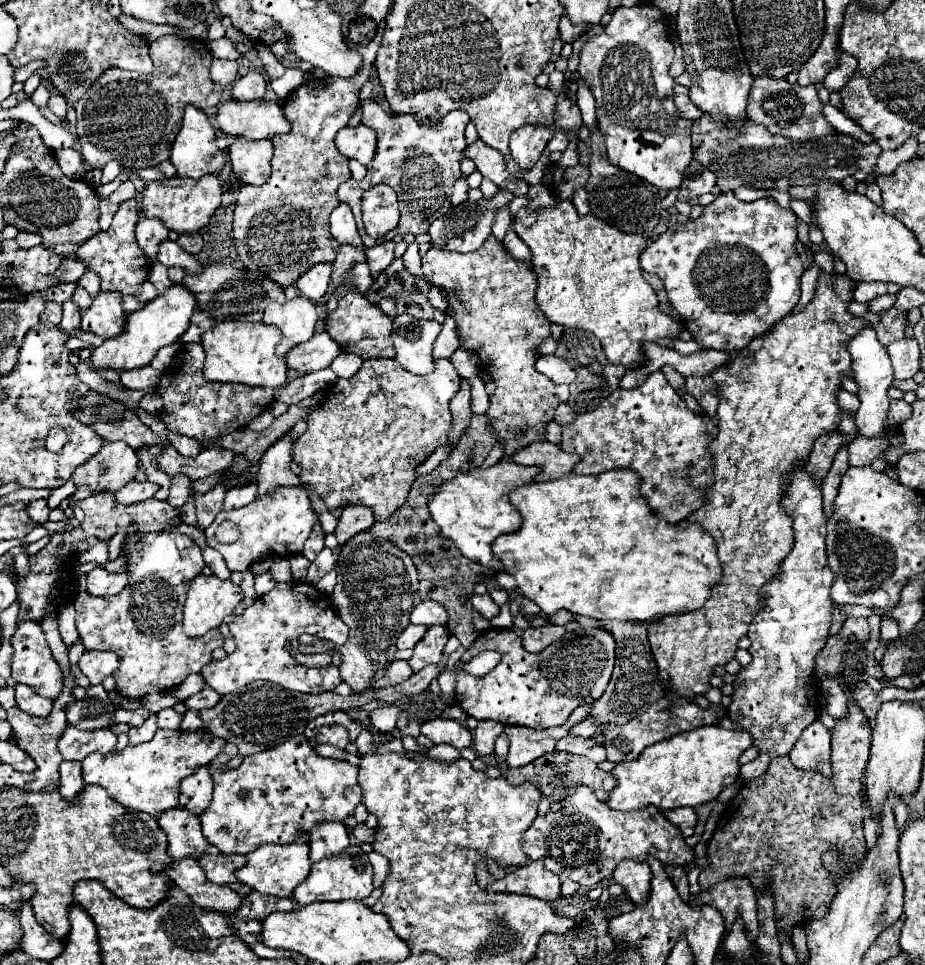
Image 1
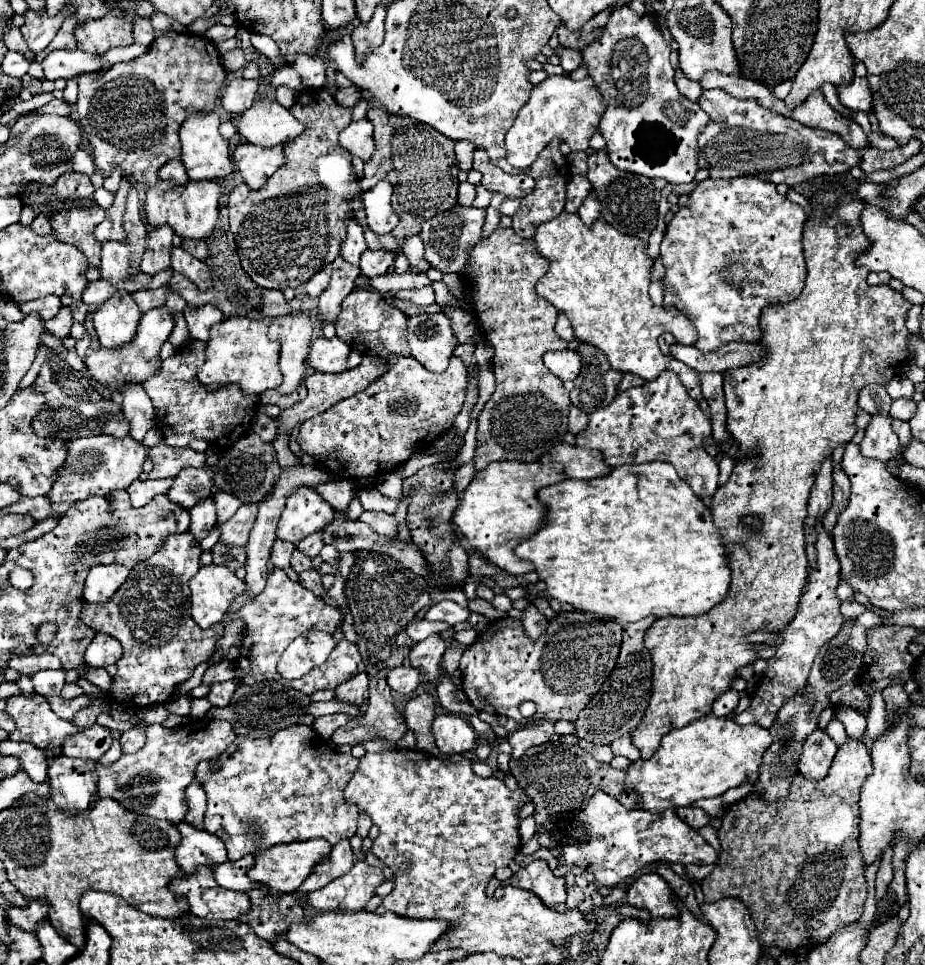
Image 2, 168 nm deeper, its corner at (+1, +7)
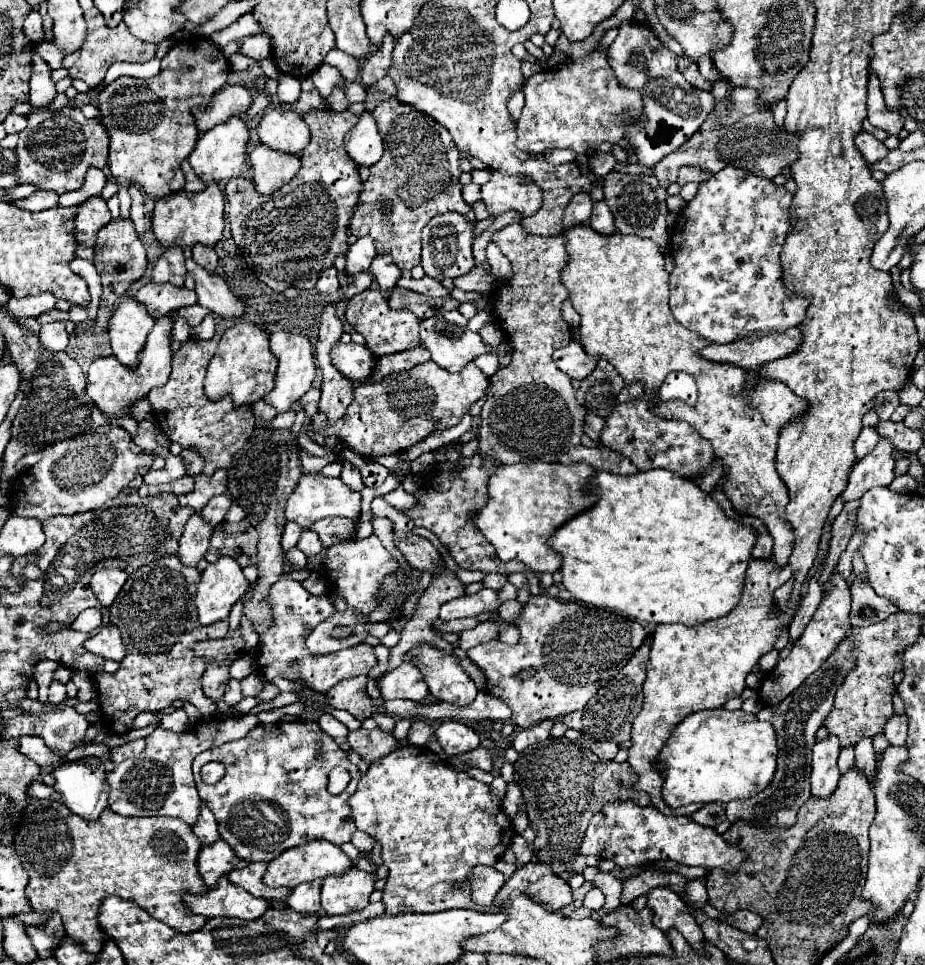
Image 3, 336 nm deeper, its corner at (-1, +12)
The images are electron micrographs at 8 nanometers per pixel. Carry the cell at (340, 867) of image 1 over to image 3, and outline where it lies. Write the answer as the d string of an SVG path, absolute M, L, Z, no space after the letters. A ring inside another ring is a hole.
M357 866L341 876L327 876L321 888L321 908L329 916L363 910L369 904L373 884L375 876Z

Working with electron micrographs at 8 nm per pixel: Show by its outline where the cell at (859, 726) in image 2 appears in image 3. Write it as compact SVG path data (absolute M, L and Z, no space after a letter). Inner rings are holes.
M861 738L855 744L855 764L865 770L865 776L869 780L873 780L873 772L875 772L877 760L875 760L875 750L871 746L871 738Z

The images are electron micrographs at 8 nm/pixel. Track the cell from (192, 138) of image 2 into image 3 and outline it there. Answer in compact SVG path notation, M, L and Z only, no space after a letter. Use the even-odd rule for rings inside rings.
M233 116L229 118L227 122L219 124L219 126L213 126L211 130L203 132L193 148L193 152L189 154L189 164L193 166L193 172L203 180L203 182L221 182L221 180L231 180L231 178L239 178L243 176L249 166L247 166L247 160L245 160L245 144L249 140L249 128L247 124Z

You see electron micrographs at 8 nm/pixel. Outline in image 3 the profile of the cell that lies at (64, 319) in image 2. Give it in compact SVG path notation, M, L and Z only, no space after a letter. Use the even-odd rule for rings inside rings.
M55 320L55 322L49 322L49 324L43 324L41 326L41 334L39 334L39 340L45 348L49 348L51 352L59 352L59 350L65 350L67 344L69 344L69 334L65 332L65 326L61 320Z

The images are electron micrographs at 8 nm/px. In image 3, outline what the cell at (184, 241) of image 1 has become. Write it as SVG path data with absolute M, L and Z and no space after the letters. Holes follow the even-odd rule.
M195 244L195 246L193 246L193 260L195 260L199 266L203 266L205 270L215 272L217 262L219 262L219 256L217 256L215 248L205 248L203 244Z

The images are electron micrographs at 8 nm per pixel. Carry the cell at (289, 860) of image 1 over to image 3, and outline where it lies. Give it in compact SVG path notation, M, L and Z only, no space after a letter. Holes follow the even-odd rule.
M313 840L309 844L301 844L301 848L289 848L281 856L273 858L267 864L267 872L263 876L263 884L267 886L287 886L295 888L301 882L313 882L315 878L323 878L329 874L343 874L353 866L353 862L343 854L343 850L327 840Z

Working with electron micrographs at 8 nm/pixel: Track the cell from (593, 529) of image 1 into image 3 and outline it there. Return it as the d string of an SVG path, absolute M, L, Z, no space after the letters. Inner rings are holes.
M663 468L633 476L595 472L587 480L587 494L597 498L595 504L549 536L549 548L561 556L563 586L577 602L619 610L637 622L681 622L687 626L725 616L735 608L747 560L751 560L755 530L727 518L719 504L693 480L685 480Z

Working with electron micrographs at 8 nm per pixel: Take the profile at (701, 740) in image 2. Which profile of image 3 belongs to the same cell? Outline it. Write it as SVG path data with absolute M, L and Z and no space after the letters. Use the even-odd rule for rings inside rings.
M701 710L685 716L673 730L655 760L655 768L663 774L663 800L669 808L681 808L691 802L731 802L737 798L749 798L763 790L775 772L777 758L777 738L775 730L767 722L759 722L755 714L745 714L743 710Z

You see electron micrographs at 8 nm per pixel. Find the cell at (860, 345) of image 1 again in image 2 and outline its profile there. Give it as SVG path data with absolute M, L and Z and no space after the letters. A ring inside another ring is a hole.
M873 415L869 427L865 429L865 439L861 441L861 453L869 459L889 461L899 455L899 437L891 429L891 417Z

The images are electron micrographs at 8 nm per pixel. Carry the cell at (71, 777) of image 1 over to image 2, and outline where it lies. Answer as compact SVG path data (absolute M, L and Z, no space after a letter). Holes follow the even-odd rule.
M55 757L49 763L51 801L67 813L89 809L97 799L97 771L91 759Z

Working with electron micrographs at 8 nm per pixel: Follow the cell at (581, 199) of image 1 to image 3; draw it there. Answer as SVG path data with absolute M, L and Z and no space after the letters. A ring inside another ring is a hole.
M599 200L593 204L593 214L589 218L589 226L595 228L599 234L613 234L615 224L613 224L613 214L605 200Z

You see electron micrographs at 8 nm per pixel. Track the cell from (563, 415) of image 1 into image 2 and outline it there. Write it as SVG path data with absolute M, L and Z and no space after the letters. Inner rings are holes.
M571 405L571 409L569 409L569 415L567 415L567 417L569 417L569 431L571 431L573 435L581 433L581 431L589 425L589 415L587 415L585 411L573 407L573 405Z

